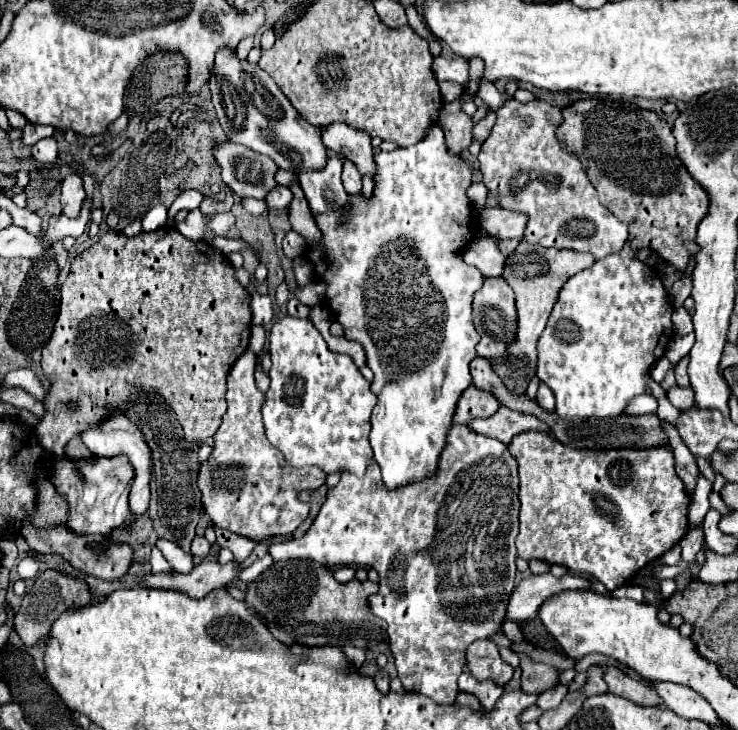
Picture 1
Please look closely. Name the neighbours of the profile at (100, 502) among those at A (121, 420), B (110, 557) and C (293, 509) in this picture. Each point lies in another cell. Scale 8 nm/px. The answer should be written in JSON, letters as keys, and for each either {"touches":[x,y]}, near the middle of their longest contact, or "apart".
{"A":{"touches":[133,474]},"B":{"touches":[85,534]},"C":"apart"}

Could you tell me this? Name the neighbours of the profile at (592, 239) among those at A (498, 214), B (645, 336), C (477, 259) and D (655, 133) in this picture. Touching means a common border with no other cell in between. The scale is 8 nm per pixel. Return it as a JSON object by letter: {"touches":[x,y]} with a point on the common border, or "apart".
{"A":{"touches":[519,212]},"B":{"touches":[611,252]},"C":"apart","D":{"touches":[588,178]}}

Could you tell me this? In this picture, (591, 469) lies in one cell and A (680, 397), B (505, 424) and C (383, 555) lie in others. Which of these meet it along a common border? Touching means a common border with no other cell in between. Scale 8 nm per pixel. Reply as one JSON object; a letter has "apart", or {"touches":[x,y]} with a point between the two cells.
{"A":"apart","B":{"touches":[530,430]},"C":{"touches":[517,496]}}

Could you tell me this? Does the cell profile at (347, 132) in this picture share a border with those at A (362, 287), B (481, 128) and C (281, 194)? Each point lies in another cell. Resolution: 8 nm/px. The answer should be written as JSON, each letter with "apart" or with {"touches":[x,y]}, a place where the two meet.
{"A":{"touches":[376,167]},"B":"apart","C":"apart"}

